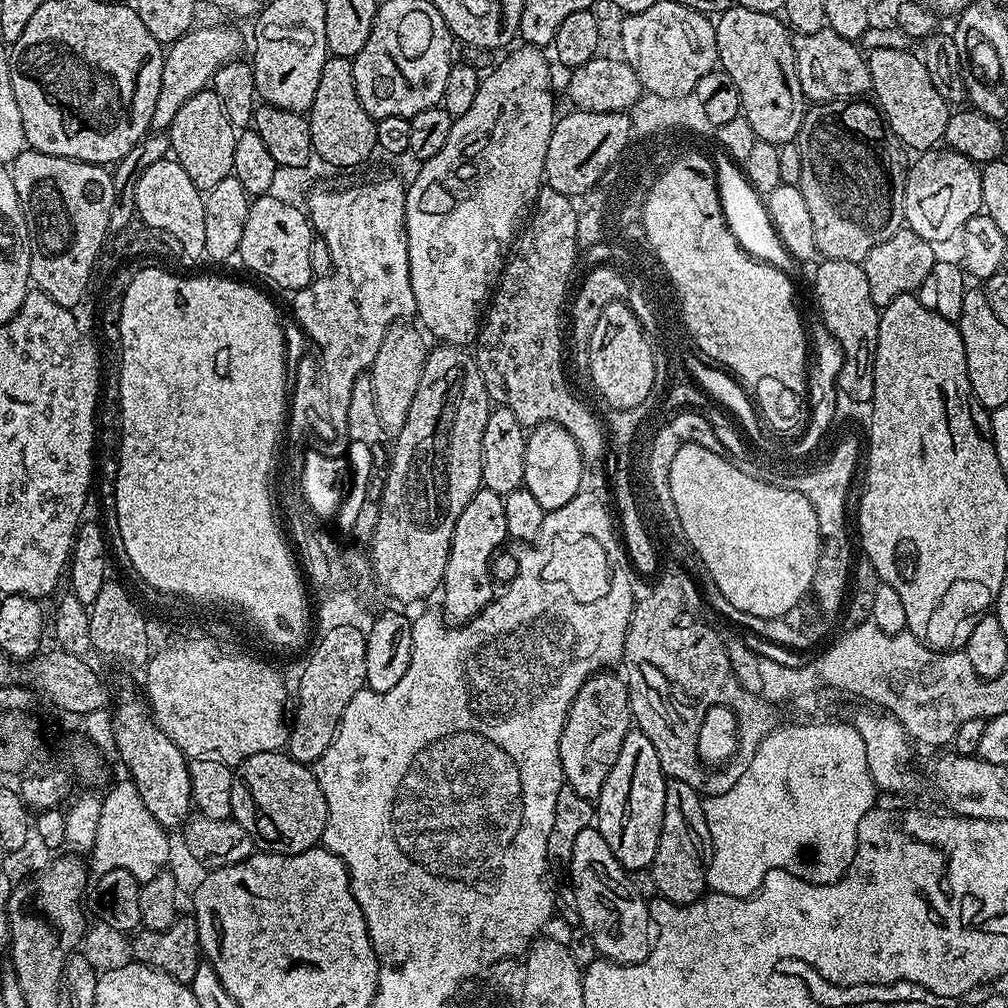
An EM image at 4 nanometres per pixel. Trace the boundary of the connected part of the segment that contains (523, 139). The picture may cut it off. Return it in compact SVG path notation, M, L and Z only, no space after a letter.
M513 47L509 56L481 79L474 106L453 119L446 146L419 165L420 173L406 188L415 315L440 339L437 341L448 346L468 346L479 336L486 301L504 271L518 229L545 183L546 146L550 146L552 125L558 119L552 101L552 72L541 49L519 47Z

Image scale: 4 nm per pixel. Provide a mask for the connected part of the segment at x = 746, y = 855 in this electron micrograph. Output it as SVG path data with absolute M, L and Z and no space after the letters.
M800 722L804 724L788 724L777 726L758 746L754 759L750 766L746 766L737 775L734 787L726 790L726 794L710 796L704 800L704 813L706 814L706 826L708 827L708 839L710 841L710 859L706 865L706 884L712 892L721 892L727 896L751 896L760 888L764 876L770 870L781 868L790 874L794 874L799 880L808 880L811 884L832 884L835 880L841 880L852 865L852 859L856 853L858 842L858 822L874 807L872 792L874 785L872 775L866 766L866 742L862 742L862 734L850 722L844 724L812 724L816 722Z

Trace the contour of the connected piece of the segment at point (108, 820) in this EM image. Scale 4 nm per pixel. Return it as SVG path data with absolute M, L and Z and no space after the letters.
M124 778L124 781L116 783L103 795L100 806L95 842L90 856L93 857L88 860L89 875L97 880L111 870L127 870L143 884L165 871L170 858L169 833L150 814L132 780Z

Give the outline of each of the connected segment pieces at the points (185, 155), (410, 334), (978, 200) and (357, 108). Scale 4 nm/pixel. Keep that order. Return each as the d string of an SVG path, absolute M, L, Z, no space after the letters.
M203 90L184 102L167 128L166 135L171 155L180 163L182 170L186 170L190 182L194 182L201 194L218 186L222 178L232 175L238 129L230 122L230 118L226 118L226 110L222 110L222 102L218 102L216 92Z
M397 322L388 327L370 369L378 418L392 438L402 430L402 426L406 426L406 414L410 414L410 402L414 402L414 394L430 351L429 345L424 345L425 333L415 323L408 323L412 322Z
M947 146L930 148L915 159L911 161L904 183L904 223L911 232L918 234L918 238L926 238L933 246L940 246L943 240L950 239L952 235L955 237L970 218L981 215L984 203L980 168L975 161Z
M329 55L326 66L322 66L322 78L318 78L318 94L314 94L314 102L307 113L310 126L310 142L317 161L329 164L332 168L356 168L371 158L372 152L377 151L376 121L358 102L358 90L354 90L354 70L352 61L347 56Z

